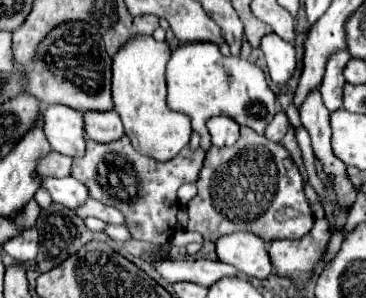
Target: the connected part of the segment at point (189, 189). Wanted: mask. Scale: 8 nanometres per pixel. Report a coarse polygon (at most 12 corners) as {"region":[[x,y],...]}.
{"region":[[196,183],[185,184],[177,192],[181,205],[186,206],[197,194]]}

